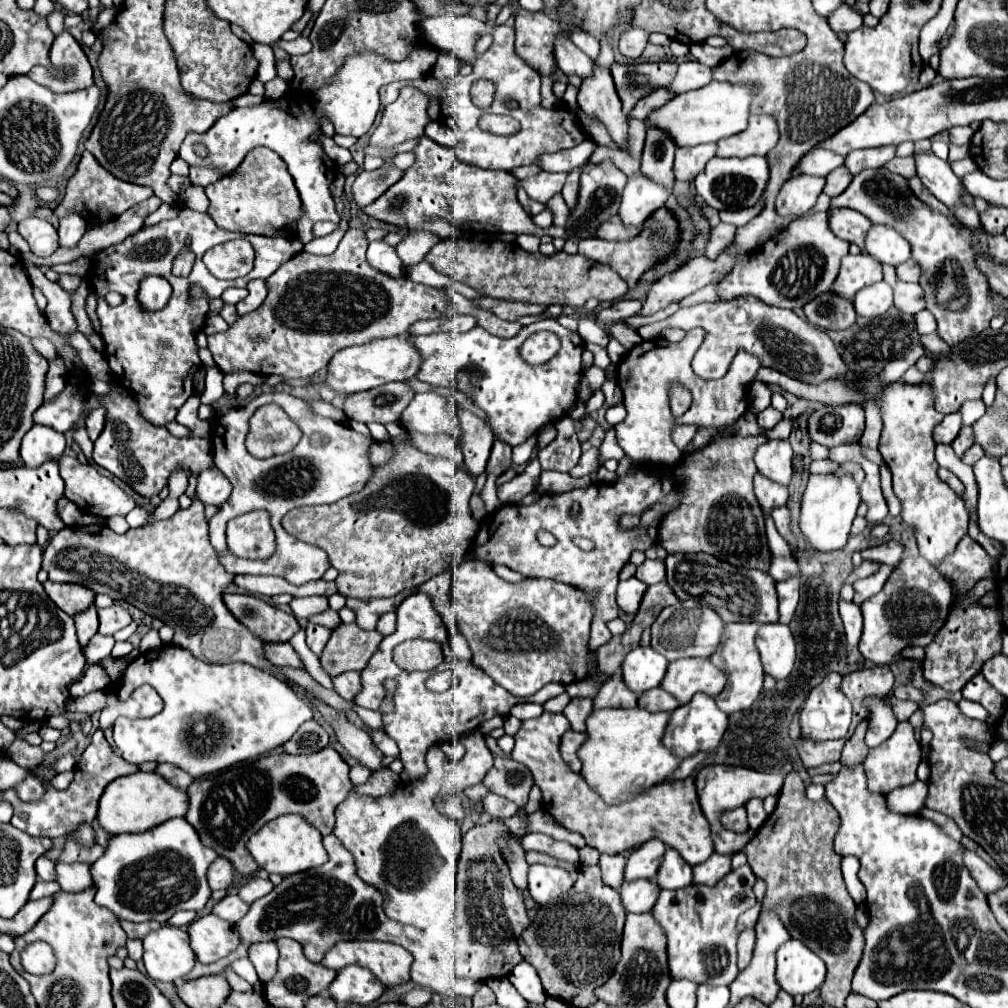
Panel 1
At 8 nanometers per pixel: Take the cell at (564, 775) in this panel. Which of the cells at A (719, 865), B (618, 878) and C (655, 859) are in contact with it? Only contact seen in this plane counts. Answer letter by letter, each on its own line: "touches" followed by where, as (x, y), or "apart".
A: touches (703, 860)
B: touches (610, 854)
C: touches (648, 840)

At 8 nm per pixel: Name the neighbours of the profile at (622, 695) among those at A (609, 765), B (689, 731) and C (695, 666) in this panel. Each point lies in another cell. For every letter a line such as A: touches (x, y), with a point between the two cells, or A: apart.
A: touches (615, 707)
B: apart
C: apart

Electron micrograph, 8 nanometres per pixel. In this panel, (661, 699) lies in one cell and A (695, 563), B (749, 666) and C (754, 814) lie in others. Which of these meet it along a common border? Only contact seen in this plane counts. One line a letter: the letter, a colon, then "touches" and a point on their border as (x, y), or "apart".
A: apart
B: apart
C: apart

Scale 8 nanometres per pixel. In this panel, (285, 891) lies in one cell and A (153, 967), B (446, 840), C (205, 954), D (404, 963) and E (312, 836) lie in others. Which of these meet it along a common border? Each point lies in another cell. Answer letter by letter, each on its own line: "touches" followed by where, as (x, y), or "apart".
A: touches (189, 972)
B: touches (371, 886)
C: touches (227, 954)
D: touches (378, 940)
E: touches (313, 866)

